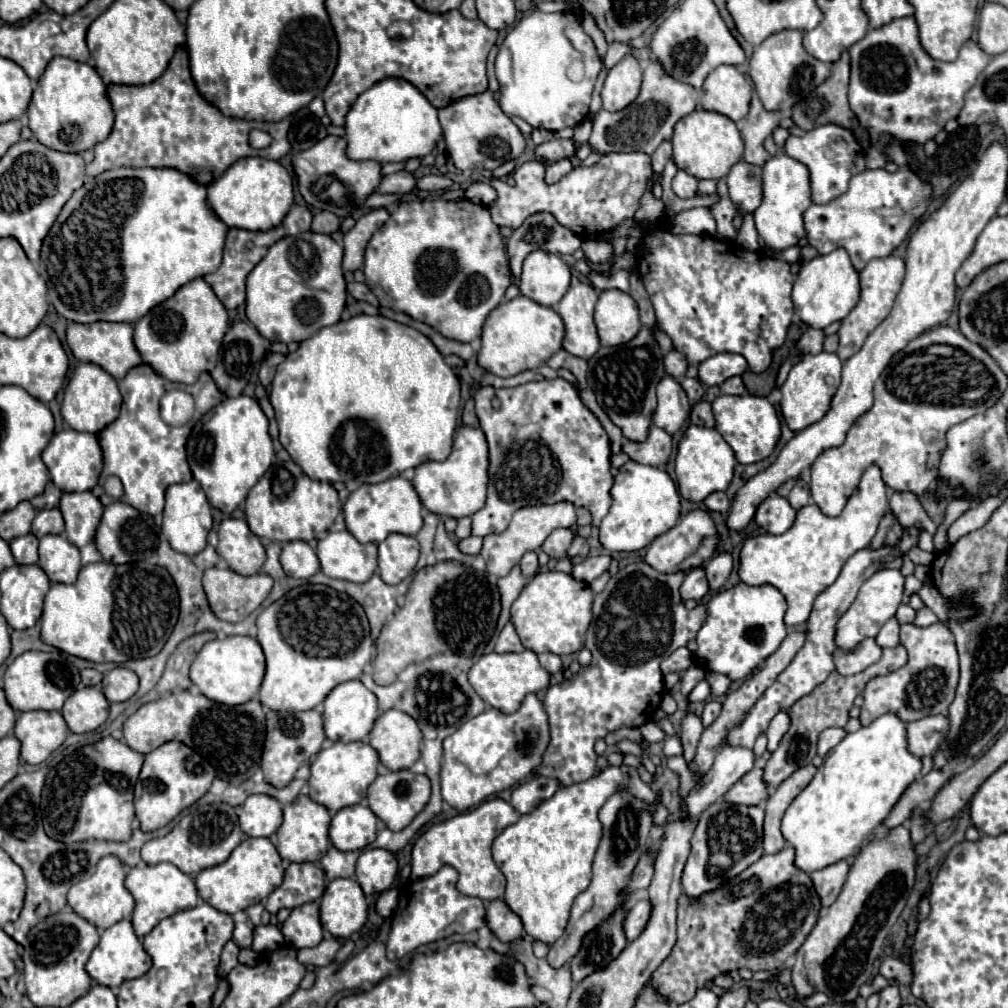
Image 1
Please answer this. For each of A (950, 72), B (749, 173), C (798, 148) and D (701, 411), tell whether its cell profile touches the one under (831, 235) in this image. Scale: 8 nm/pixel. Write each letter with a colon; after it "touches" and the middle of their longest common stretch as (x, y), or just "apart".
A: touches (874, 169)
B: apart
C: touches (842, 194)
D: apart

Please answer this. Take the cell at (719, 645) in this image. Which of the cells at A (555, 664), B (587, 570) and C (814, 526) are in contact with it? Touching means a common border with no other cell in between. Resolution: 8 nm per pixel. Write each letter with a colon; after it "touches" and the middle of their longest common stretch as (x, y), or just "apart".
A: apart
B: apart
C: touches (778, 591)

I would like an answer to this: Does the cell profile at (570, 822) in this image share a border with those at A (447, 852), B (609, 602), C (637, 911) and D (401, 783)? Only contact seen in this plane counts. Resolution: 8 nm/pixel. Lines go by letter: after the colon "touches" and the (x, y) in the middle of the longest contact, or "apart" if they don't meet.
A: touches (494, 860)
B: touches (578, 782)
C: apart
D: apart

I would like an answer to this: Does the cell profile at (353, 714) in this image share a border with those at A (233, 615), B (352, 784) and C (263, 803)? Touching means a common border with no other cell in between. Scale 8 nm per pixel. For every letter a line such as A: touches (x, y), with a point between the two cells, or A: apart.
A: apart
B: touches (339, 741)
C: apart

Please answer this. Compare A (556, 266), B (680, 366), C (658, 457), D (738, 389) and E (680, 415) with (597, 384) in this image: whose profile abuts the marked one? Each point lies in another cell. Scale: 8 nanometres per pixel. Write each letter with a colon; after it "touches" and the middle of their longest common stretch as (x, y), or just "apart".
A: apart
B: touches (662, 364)
C: touches (640, 442)
D: apart
E: touches (656, 400)

